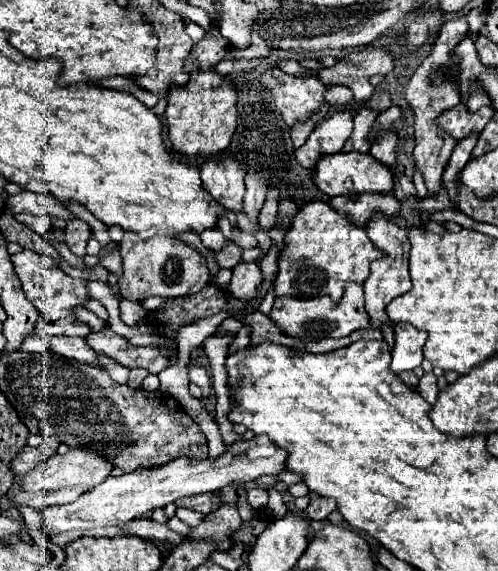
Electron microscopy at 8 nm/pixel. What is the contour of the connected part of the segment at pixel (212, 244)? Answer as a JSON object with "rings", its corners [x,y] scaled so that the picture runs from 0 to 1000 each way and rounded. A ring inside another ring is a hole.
{"rings":[[[414,399],[402,413],[406,413],[406,424],[418,438],[434,438],[454,427],[454,413],[438,399]]]}

